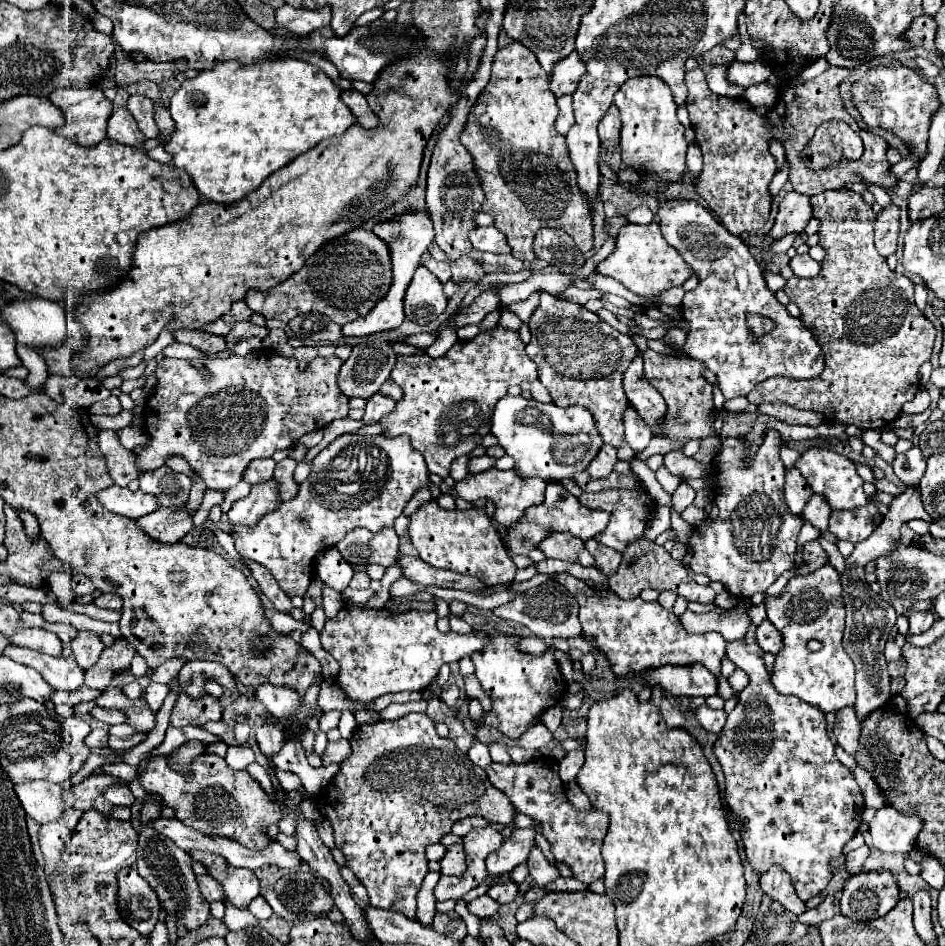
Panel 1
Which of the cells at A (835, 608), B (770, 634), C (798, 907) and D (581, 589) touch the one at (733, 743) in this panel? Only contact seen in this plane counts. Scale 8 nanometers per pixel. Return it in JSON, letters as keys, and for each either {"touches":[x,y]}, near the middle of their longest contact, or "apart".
{"A":{"touches":[792,694]},"B":{"touches":[760,647]},"C":{"touches":[788,875]},"D":{"touches":[725,649]}}

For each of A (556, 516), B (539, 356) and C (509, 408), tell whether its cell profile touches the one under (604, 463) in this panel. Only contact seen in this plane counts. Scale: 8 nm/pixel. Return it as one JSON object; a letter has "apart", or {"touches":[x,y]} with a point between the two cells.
{"A":"apart","B":{"touches":[610,445]},"C":{"touches":[595,457]}}

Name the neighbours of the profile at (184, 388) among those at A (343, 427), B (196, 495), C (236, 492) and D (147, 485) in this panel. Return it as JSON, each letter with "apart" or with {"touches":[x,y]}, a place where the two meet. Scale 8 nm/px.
{"A":{"touches":[333,420]},"B":{"touches":[202,479]},"C":{"touches":[233,485]},"D":{"touches":[153,469]}}

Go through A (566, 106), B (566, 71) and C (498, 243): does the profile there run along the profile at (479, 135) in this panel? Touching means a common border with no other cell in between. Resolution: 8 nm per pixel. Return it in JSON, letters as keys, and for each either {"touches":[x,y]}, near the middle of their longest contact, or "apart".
{"A":{"touches":[556,118]},"B":{"touches":[550,88]},"C":{"touches":[505,236]}}

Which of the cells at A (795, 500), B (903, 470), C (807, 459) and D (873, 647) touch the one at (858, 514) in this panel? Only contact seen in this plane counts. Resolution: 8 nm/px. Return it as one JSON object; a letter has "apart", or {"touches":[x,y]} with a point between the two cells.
{"A":"apart","B":"apart","C":{"touches":[850,509]},"D":{"touches":[871,533]}}

